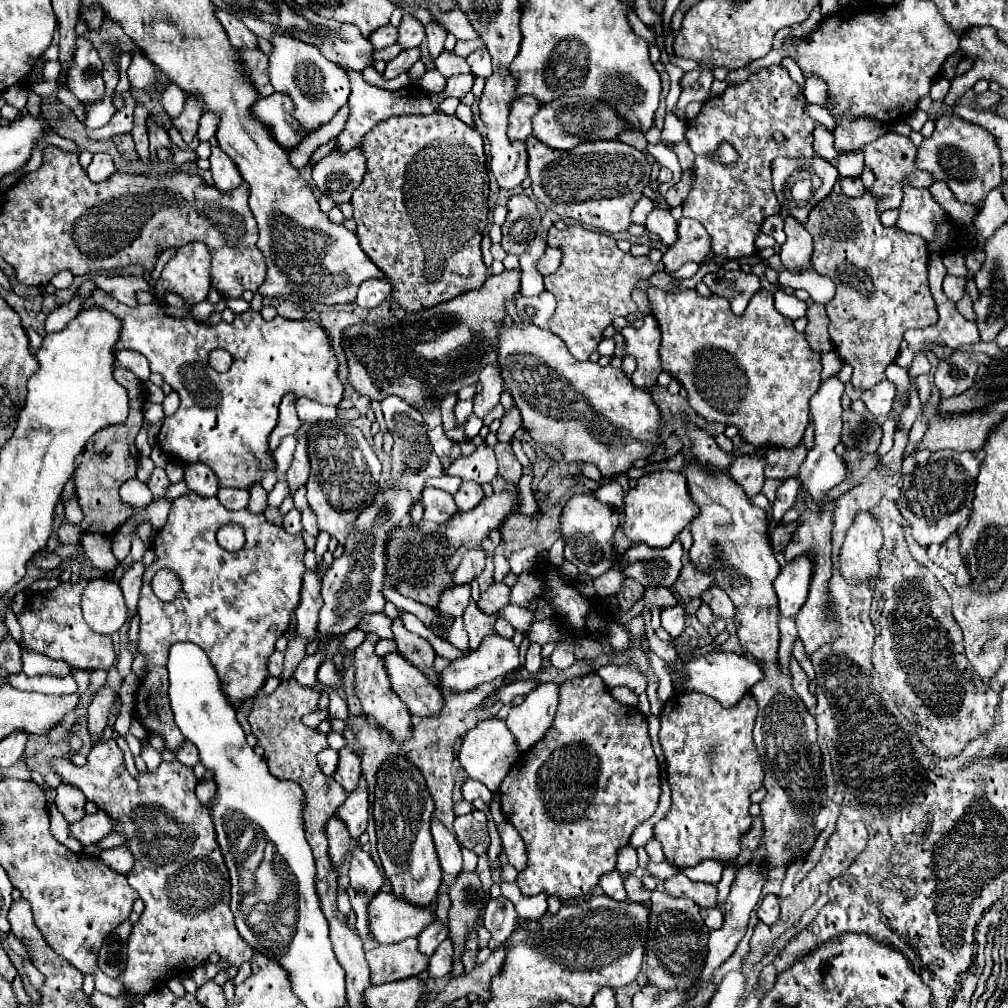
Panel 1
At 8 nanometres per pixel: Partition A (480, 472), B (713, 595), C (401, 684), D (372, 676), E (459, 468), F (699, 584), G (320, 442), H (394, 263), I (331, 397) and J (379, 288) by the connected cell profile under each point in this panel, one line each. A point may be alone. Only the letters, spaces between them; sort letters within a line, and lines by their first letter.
A E
B
C
D
F
G
H
I
J

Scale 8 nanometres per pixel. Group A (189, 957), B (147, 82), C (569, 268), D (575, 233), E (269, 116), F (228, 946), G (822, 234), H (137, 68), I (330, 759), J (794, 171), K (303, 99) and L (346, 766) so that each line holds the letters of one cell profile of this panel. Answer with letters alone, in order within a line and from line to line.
A F
B H
C D
E
G
I
J
K
L

